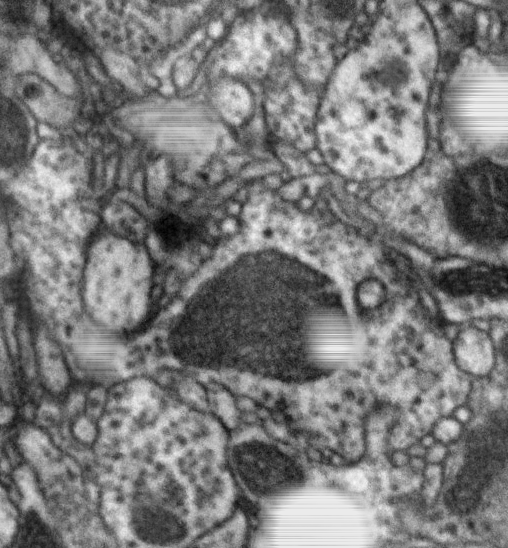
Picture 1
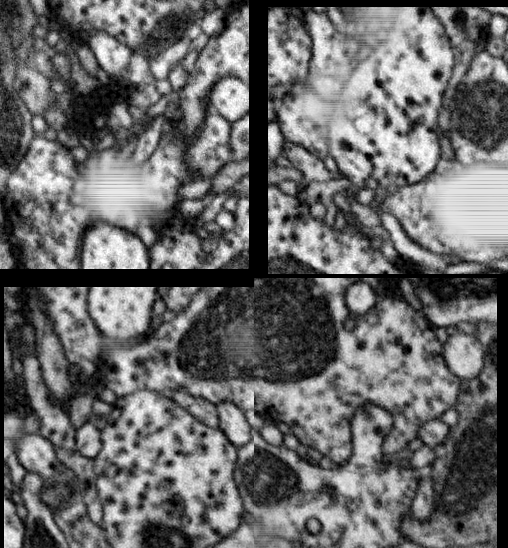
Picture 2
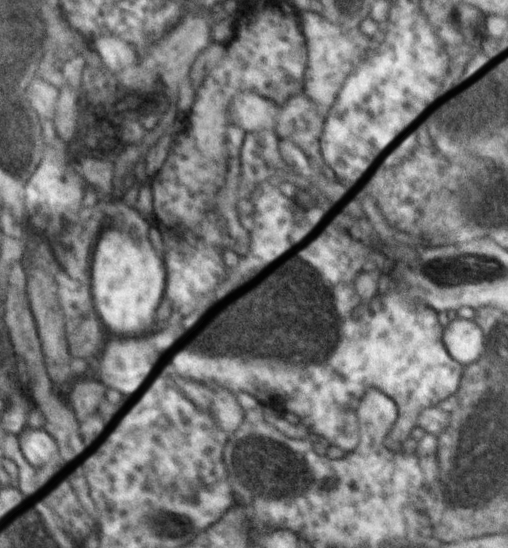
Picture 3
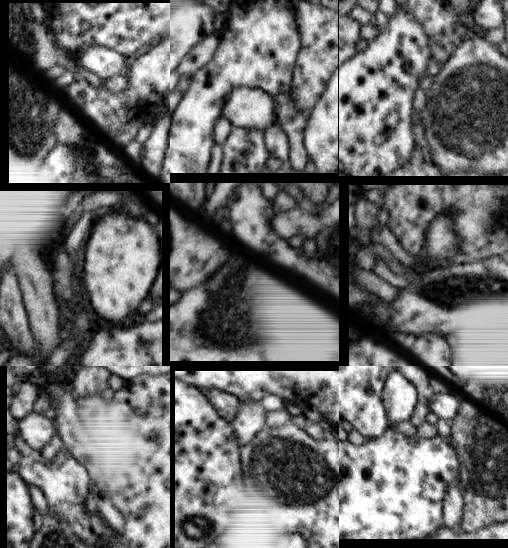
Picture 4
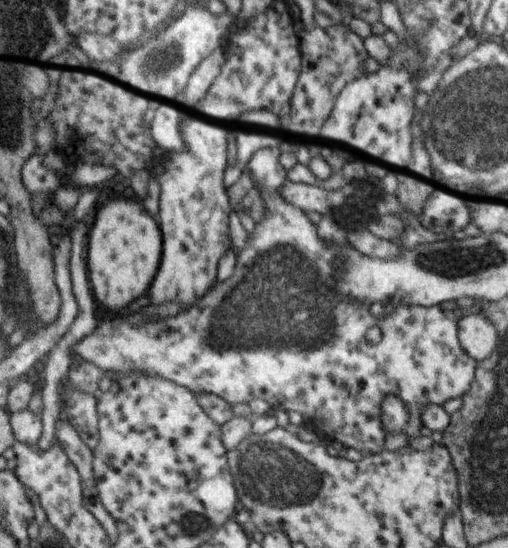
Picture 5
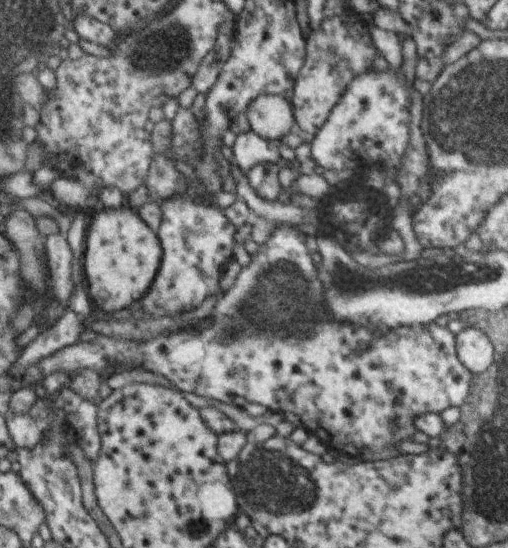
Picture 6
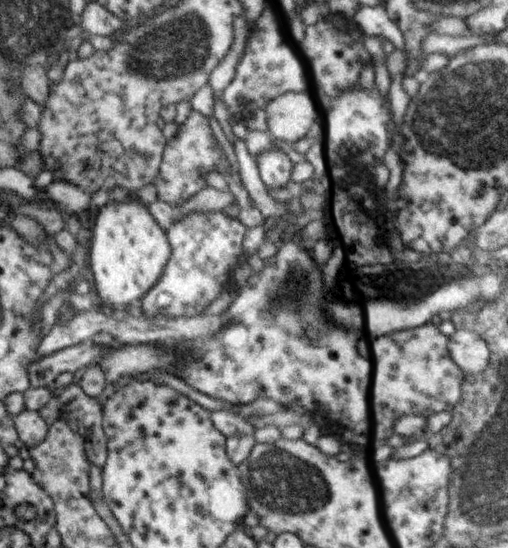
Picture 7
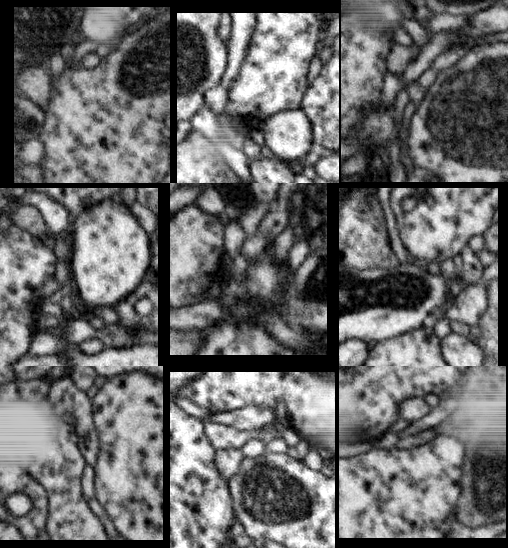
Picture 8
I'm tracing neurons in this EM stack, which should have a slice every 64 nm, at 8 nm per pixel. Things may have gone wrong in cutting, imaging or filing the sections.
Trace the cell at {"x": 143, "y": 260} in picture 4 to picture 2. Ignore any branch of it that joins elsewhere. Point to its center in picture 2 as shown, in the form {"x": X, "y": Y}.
{"x": 115, "y": 263}

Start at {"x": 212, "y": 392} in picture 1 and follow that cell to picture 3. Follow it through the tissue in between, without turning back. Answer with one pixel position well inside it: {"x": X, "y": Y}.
{"x": 225, "y": 409}

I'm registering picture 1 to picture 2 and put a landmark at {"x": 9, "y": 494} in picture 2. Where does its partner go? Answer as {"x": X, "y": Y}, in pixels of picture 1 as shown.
{"x": 6, "y": 482}

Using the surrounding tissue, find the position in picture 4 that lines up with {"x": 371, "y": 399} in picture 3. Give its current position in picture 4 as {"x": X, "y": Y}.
{"x": 392, "y": 381}

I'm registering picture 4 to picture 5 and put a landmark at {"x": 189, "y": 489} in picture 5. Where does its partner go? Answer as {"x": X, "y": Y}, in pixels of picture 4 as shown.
{"x": 199, "y": 491}

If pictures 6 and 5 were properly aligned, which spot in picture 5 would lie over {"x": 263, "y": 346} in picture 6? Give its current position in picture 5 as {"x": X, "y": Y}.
{"x": 264, "y": 341}

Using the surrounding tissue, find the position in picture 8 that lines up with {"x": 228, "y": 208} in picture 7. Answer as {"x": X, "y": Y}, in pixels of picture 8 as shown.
{"x": 208, "y": 199}

